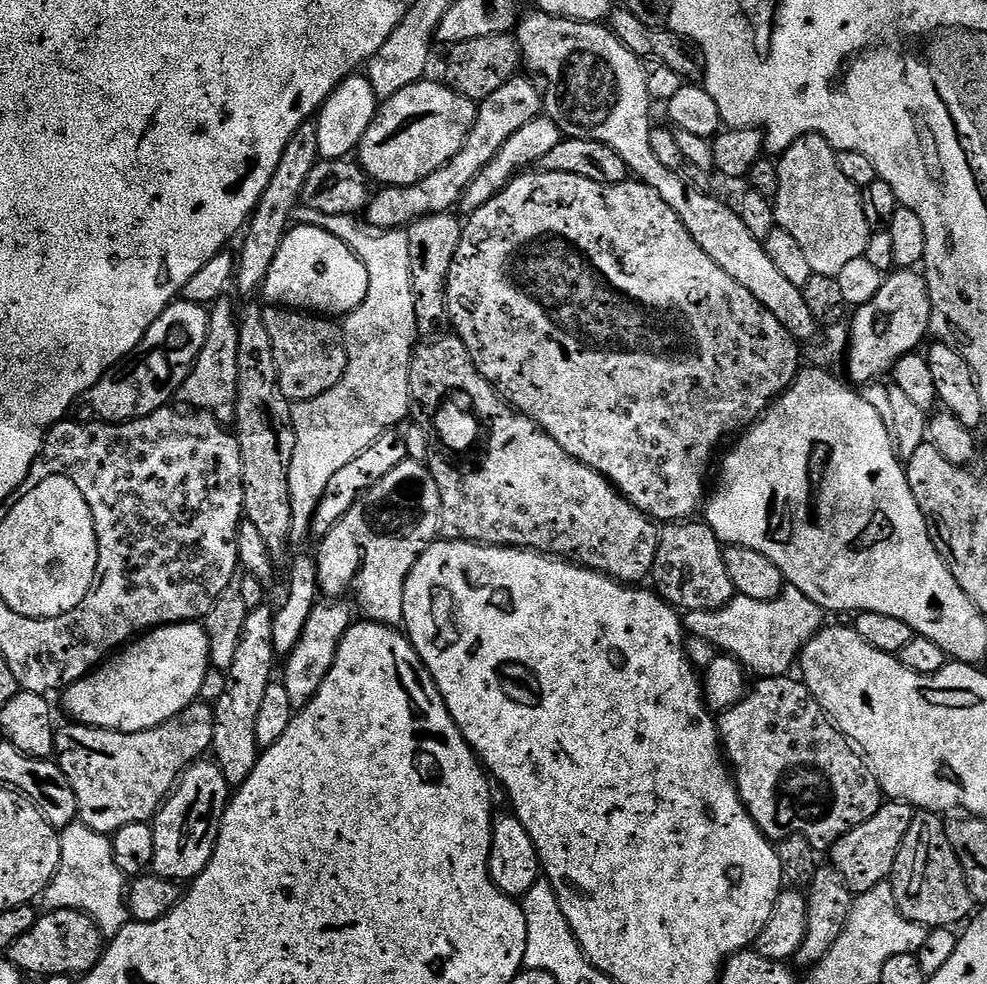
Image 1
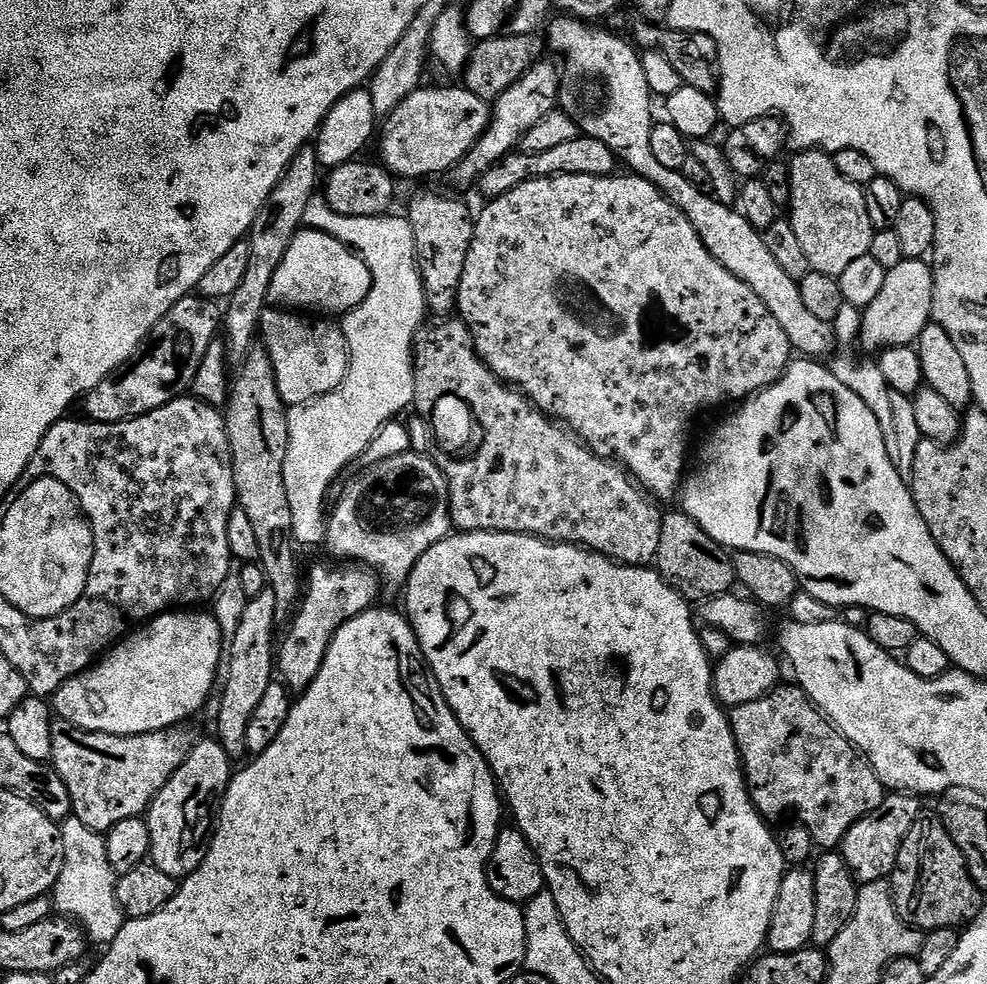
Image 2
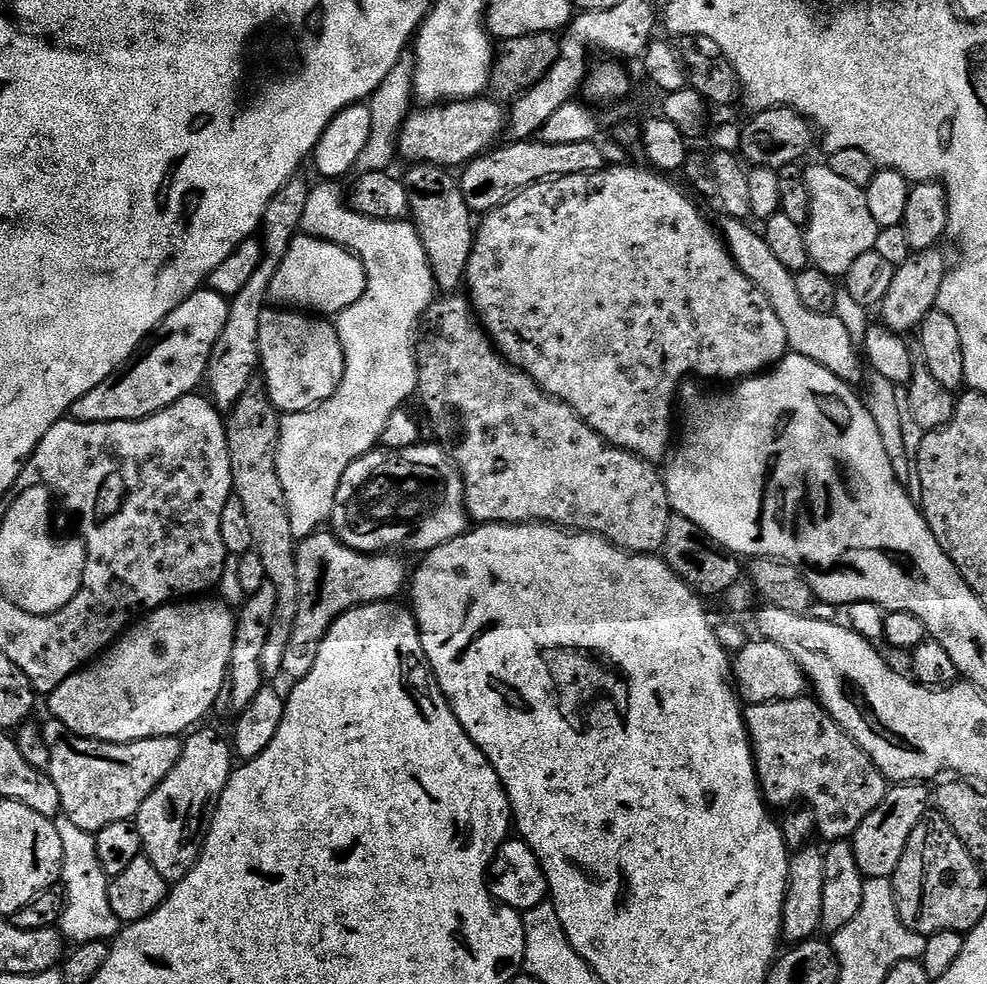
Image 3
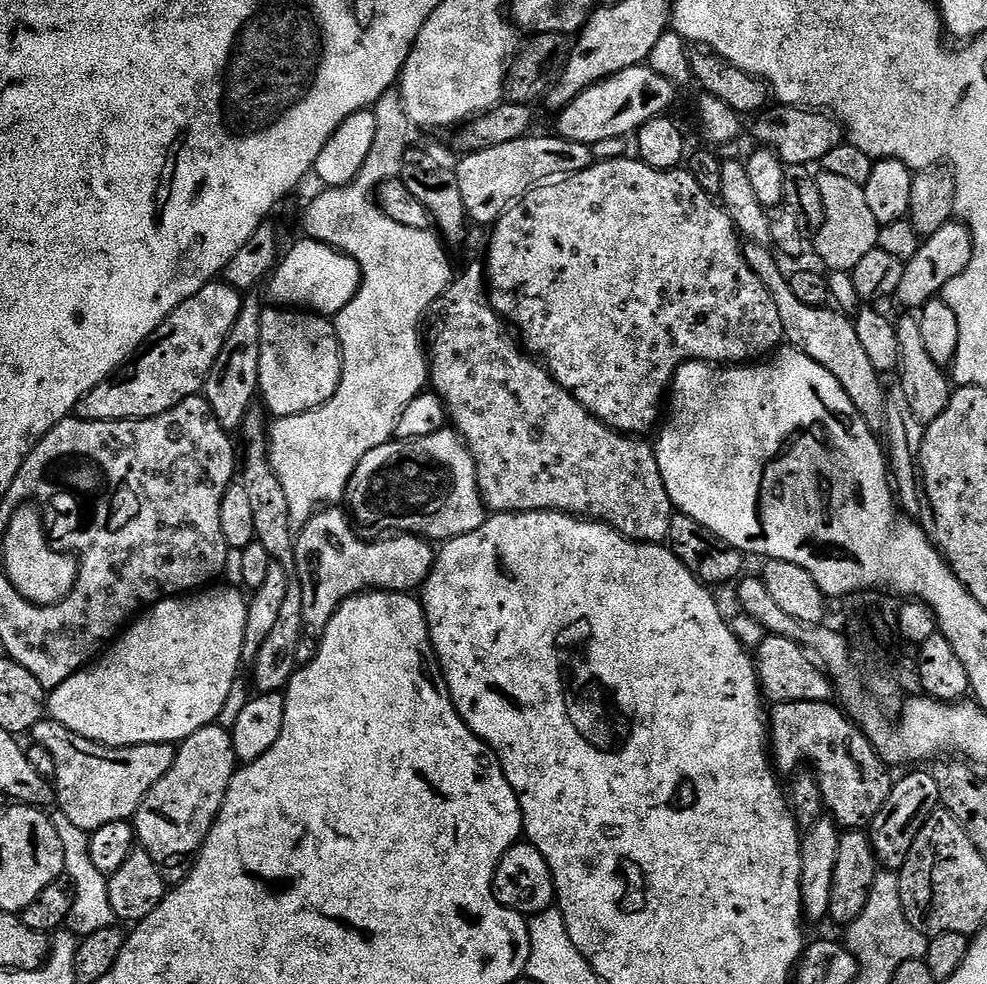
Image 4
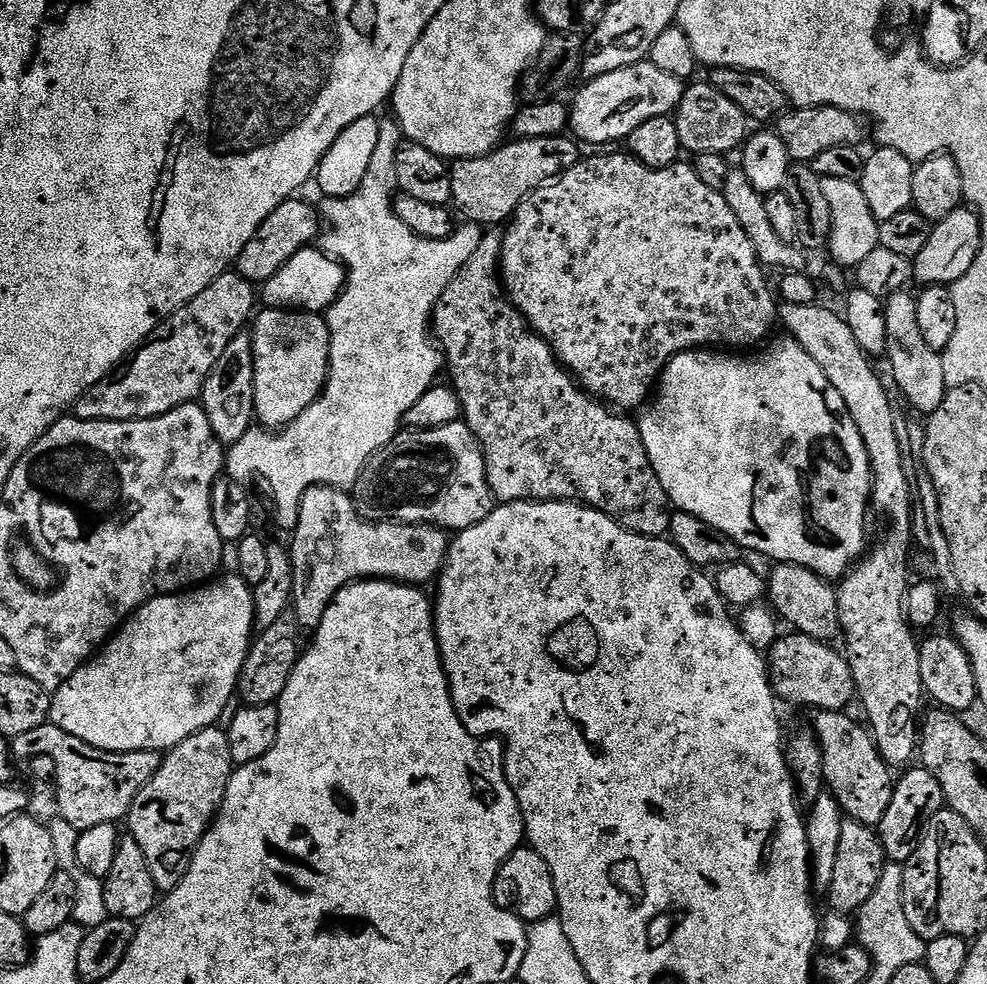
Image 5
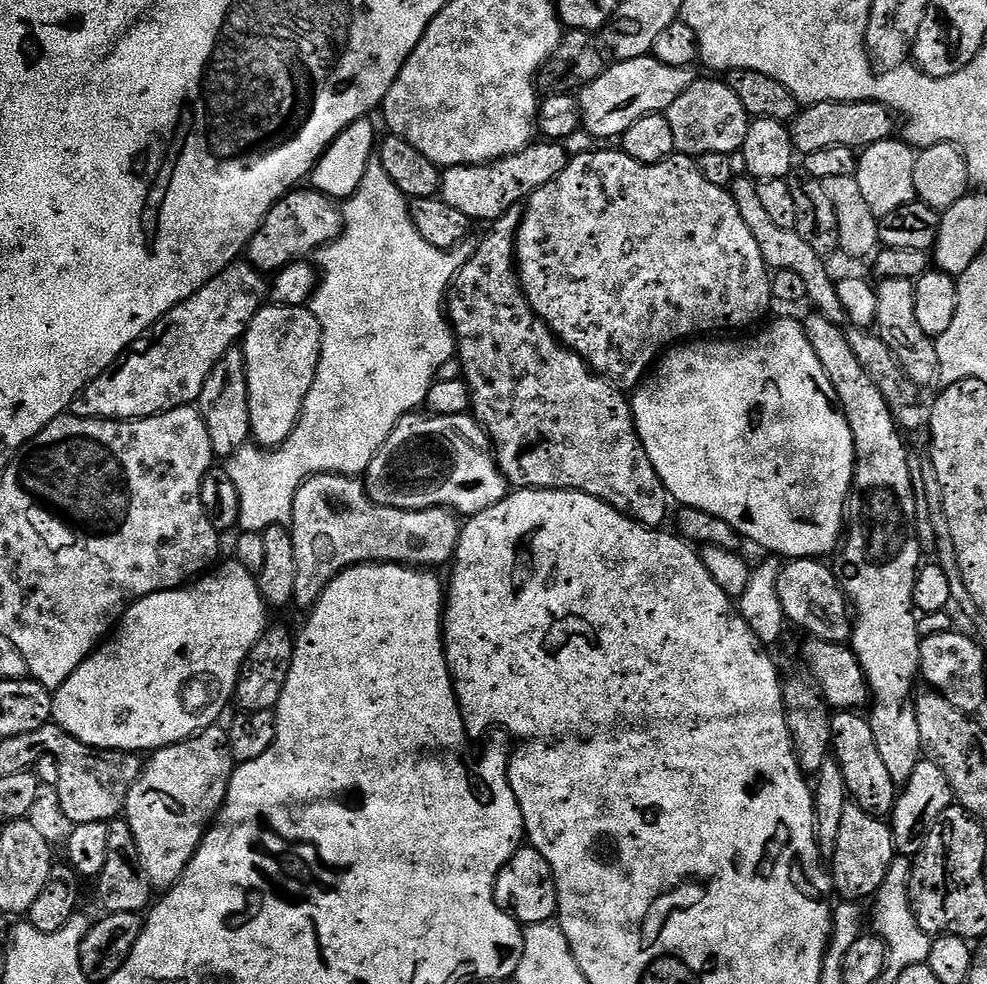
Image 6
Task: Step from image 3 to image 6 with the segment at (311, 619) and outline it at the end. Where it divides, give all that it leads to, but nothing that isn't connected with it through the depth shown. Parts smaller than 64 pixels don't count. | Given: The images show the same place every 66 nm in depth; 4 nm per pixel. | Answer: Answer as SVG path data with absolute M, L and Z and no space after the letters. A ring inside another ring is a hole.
M327 472L325 476L311 476L306 483L298 490L294 498L292 507L292 523L290 531L294 538L294 563L298 565L298 578L294 578L294 600L298 605L301 604L304 610L311 609L312 605L318 602L318 598L326 590L326 586L338 574L342 574L348 568L353 568L355 564L407 564L410 568L422 568L425 570L435 569L435 564L447 565L455 557L456 547L460 541L462 520L457 513L450 508L427 508L417 512L403 512L397 508L382 508L371 500L365 481L360 478L350 476L337 476L335 472Z

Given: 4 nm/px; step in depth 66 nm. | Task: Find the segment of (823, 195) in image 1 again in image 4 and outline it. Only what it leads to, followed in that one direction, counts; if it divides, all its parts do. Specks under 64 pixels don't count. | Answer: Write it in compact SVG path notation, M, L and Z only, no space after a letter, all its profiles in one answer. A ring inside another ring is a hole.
M825 171L816 176L816 181L824 207L822 230L818 230L814 238L816 252L829 273L836 271L851 273L852 268L858 266L858 262L862 262L866 254L870 254L870 250L878 247L881 224L874 218L861 185L850 182L847 178L837 178L836 175Z

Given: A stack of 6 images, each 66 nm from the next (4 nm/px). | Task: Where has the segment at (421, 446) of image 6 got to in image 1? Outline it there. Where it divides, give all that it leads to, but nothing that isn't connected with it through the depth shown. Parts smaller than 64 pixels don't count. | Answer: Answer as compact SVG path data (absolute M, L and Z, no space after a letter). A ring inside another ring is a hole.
M406 459L402 466L394 466L378 486L374 486L319 541L320 553L315 553L319 591L328 598L340 598L344 592L356 592L355 607L365 621L374 624L403 625L404 591L408 575L418 558L427 548L435 544L440 536L440 519L442 518L442 498L438 482L429 470L427 463Z

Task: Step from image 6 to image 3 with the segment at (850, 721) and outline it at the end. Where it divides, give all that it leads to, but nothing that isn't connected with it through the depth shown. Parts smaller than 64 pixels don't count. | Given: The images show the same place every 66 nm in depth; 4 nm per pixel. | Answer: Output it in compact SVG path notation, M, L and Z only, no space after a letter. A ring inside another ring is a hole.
M801 698L799 700L775 700L774 702L750 704L744 708L744 721L746 722L748 735L752 741L752 753L756 759L756 776L760 779L760 791L763 792L765 801L773 809L780 808L779 810L784 810L789 806L796 806L803 802L814 814L816 832L819 835L824 835L826 838L825 841L848 840L858 830L858 826L862 826L862 822L866 822L866 814L870 814L876 809L884 800L884 795L888 793L890 787L889 781L884 779L883 774L878 770L878 766L874 766L871 758L840 729L838 722L834 722L834 718L820 705L819 700L815 698Z

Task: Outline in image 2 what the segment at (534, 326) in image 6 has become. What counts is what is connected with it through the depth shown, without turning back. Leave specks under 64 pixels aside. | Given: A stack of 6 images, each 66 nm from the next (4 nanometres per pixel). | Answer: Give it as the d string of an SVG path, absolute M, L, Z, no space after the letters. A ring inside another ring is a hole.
M444 318L439 322L432 322L421 327L416 333L414 345L414 401L418 405L419 415L434 421L436 429L436 446L434 459L437 466L444 471L448 479L448 497L452 511L453 529L460 532L513 532L537 536L543 540L550 540L553 544L579 544L590 552L597 552L615 560L617 564L628 564L632 568L642 568L651 565L658 554L658 546L662 542L662 522L665 513L660 512L661 505L655 499L649 498L644 489L630 475L627 468L620 467L615 460L606 460L593 452L583 443L575 432L557 422L546 412L541 412L523 392L507 385L500 380L481 360L476 353L470 330L459 318Z

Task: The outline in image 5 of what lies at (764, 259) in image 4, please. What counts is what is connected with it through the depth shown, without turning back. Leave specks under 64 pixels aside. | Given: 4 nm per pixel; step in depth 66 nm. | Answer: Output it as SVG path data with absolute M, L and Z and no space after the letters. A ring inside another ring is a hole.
M781 303L778 308L778 320L788 331L787 335L818 362L822 374L842 394L842 402L846 402L846 410L850 410L850 418L854 418L854 426L858 426L858 434L862 434L862 442L866 442L866 454L872 467L872 497L868 499L866 532L870 537L870 547L860 557L858 563L839 581L836 597L842 629L843 647L846 649L848 665L854 674L858 704L864 707L863 719L870 729L876 742L880 756L893 770L903 769L913 763L918 752L918 721L921 719L920 703L925 703L926 693L922 686L922 674L918 670L918 654L920 644L916 640L917 633L908 622L904 612L904 599L908 593L910 577L908 577L908 559L914 551L912 535L912 485L913 481L906 476L903 469L903 454L899 448L898 434L895 426L898 423L896 412L892 409L892 400L884 389L878 373L872 369L873 361L858 346L850 326L844 321L839 311L831 312L821 306L794 306Z

